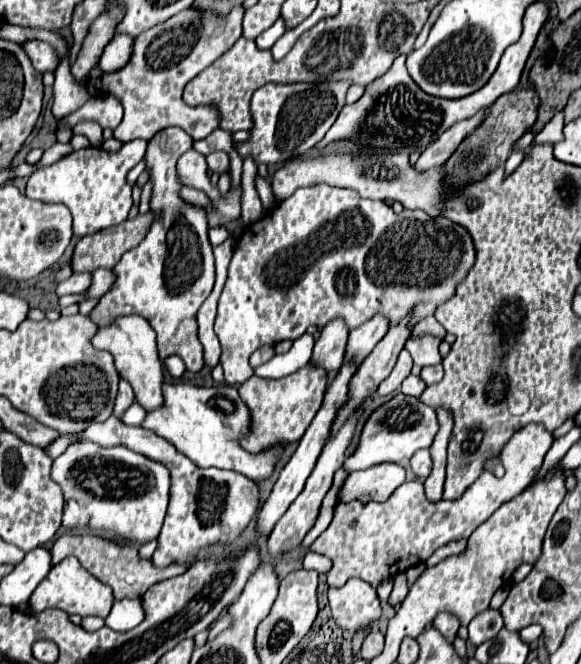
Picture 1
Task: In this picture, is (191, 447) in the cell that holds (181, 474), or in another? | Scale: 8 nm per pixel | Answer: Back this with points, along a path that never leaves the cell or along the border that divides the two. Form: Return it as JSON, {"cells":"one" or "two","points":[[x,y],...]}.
{"cells":"two","points":[[141,426],[156,433],[163,440],[169,441],[180,453],[186,455],[188,459],[191,459],[200,467],[213,467],[240,474]]}

